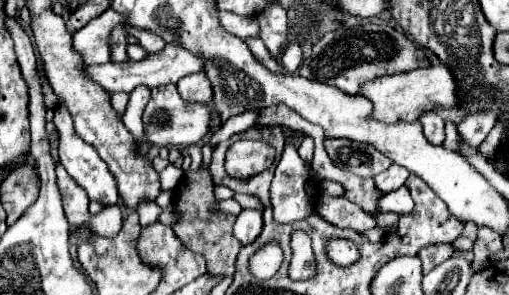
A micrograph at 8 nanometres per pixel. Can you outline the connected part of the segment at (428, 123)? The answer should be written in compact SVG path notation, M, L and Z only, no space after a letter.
M422 113L418 117L418 121L422 123L424 135L430 143L434 145L442 145L444 143L444 121L438 113Z

